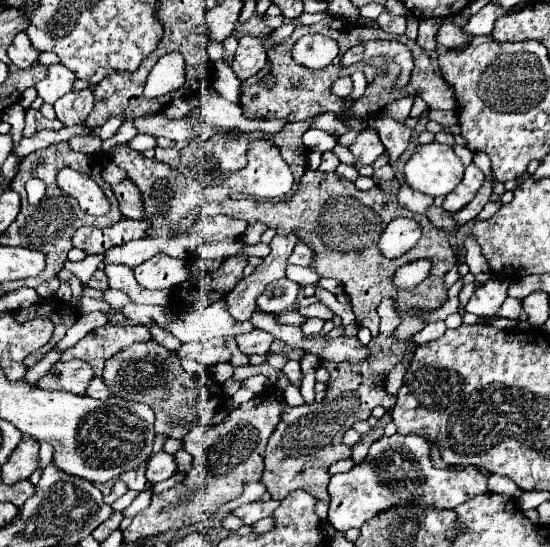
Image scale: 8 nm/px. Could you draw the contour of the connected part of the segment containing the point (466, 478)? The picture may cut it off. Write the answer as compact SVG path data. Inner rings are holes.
M392 435L376 441L364 459L364 463L354 465L348 473L334 475L328 483L330 509L328 523L336 531L348 531L352 527L362 527L370 517L386 511L394 505L432 505L438 509L456 509L464 501L486 495L486 475L476 467L466 467L462 471L434 469L430 461L430 443L420 435Z

